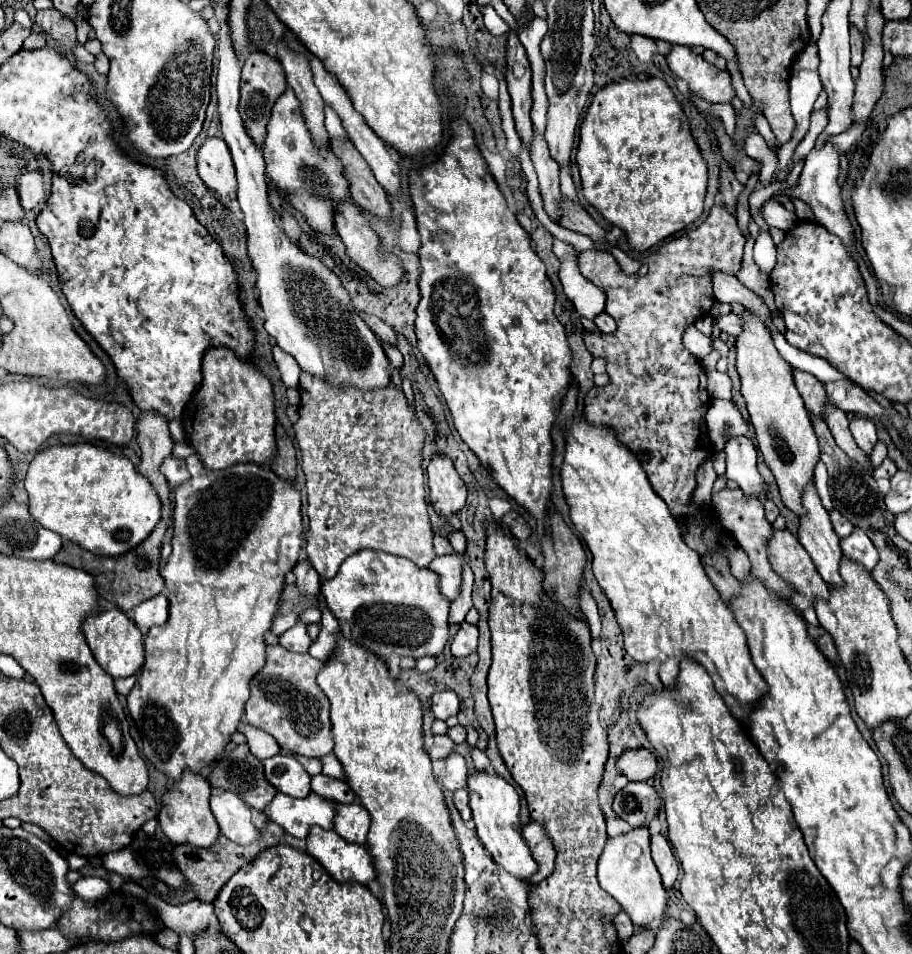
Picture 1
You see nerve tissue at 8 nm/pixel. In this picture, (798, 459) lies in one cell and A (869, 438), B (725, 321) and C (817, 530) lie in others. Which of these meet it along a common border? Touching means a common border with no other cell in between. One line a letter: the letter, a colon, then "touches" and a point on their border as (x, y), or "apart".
A: apart
B: touches (742, 326)
C: touches (802, 500)

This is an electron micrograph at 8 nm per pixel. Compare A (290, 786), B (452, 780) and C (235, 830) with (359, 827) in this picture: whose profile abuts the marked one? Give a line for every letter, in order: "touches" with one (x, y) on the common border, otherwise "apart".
A: apart
B: apart
C: apart

